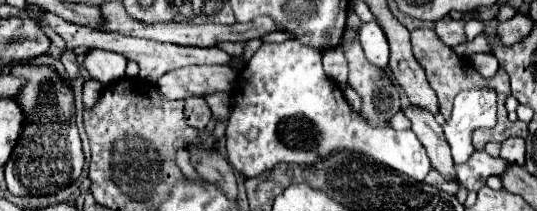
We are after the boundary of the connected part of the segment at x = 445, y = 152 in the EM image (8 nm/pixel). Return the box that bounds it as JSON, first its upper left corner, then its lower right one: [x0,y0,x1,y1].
[402,102,454,178]

